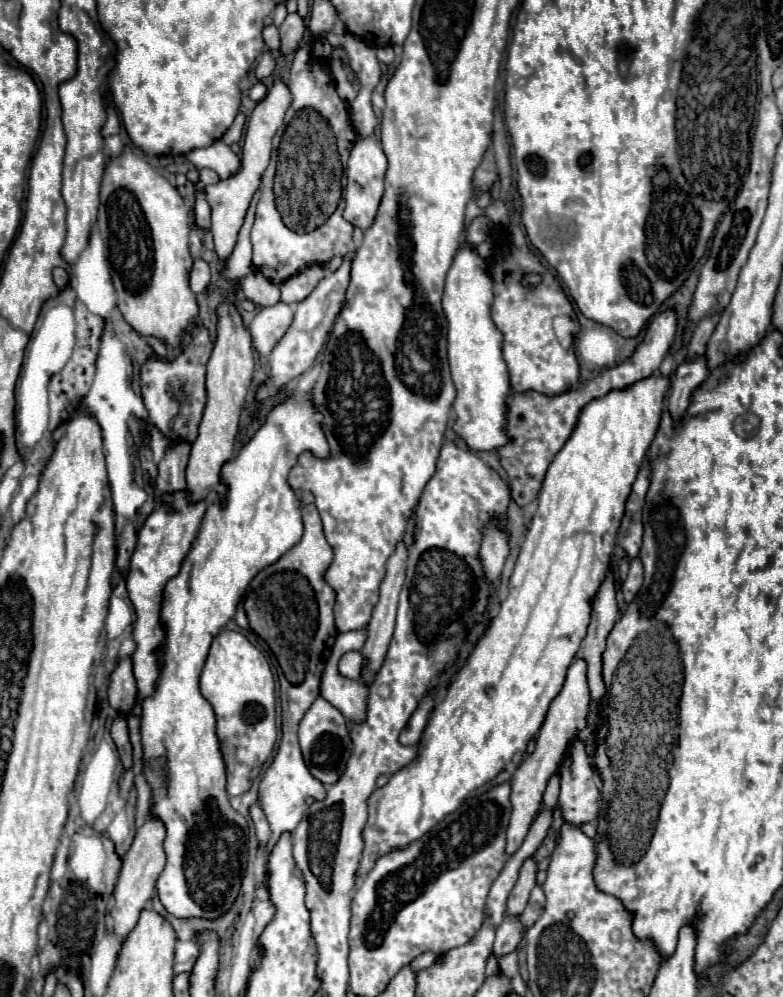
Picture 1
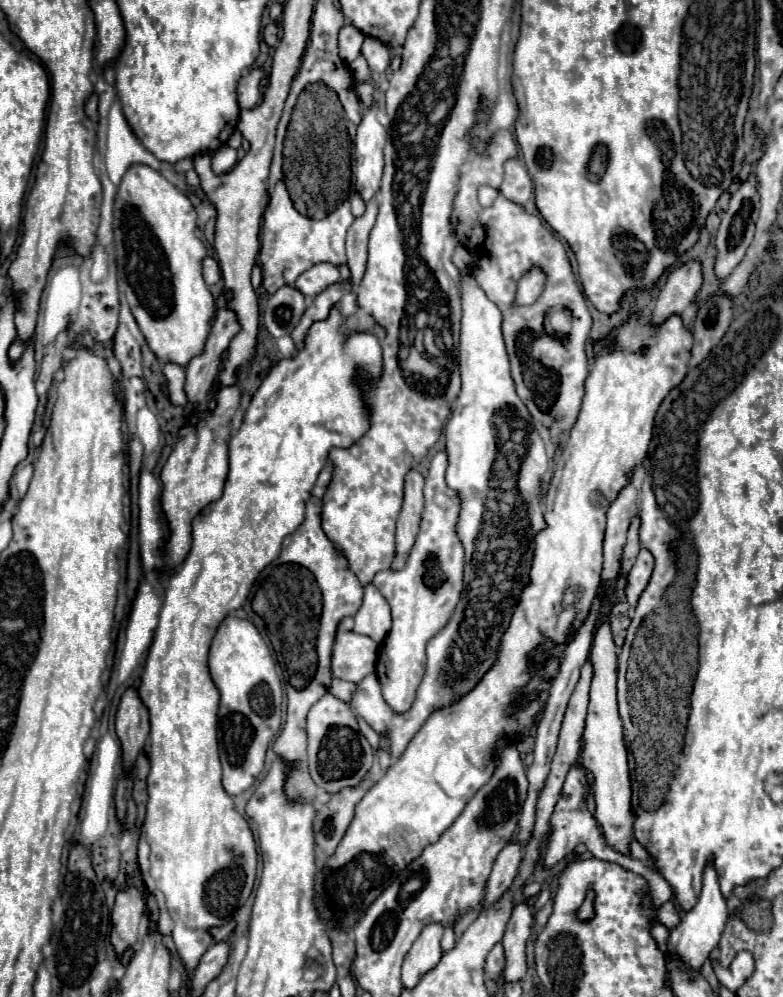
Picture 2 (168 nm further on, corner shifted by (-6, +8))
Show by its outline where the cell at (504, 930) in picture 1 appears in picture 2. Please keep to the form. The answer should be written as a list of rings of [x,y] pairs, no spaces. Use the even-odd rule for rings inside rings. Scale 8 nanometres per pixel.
[[[496,943],[496,945],[492,947],[492,951],[488,953],[488,957],[486,957],[484,973],[486,973],[488,979],[496,981],[498,975],[500,975],[500,971],[502,971],[502,967],[504,967],[504,949],[502,949],[500,943]]]

